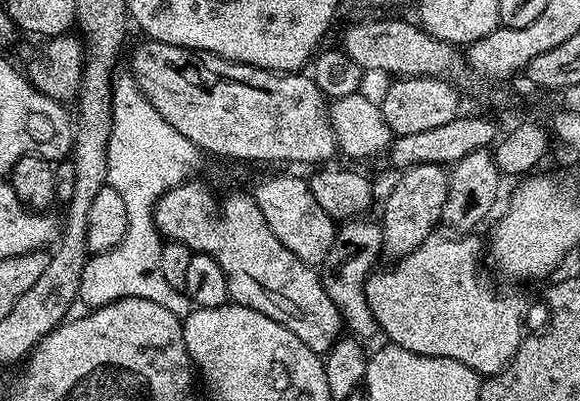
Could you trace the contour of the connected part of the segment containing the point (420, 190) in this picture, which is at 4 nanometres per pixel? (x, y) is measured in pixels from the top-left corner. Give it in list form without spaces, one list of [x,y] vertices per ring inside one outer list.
[[[419,164],[411,166],[400,171],[401,174],[397,178],[397,183],[389,190],[389,195],[385,198],[385,211],[379,217],[379,225],[381,227],[381,245],[384,253],[390,254],[390,259],[396,260],[405,254],[410,254],[415,248],[419,248],[419,244],[423,244],[423,240],[431,233],[434,233],[433,226],[442,221],[442,210],[444,202],[448,196],[449,175],[446,167],[437,166],[435,164]]]

